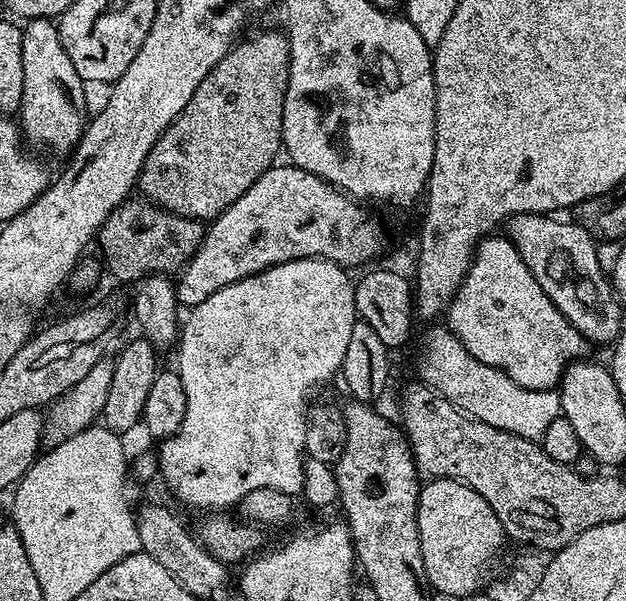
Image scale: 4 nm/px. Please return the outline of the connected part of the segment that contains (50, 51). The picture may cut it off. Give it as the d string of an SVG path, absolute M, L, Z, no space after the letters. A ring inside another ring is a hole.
M52 19L28 21L21 28L23 38L23 94L19 109L21 135L30 145L50 148L53 152L72 153L85 131L86 81L79 78L71 58L63 50L63 42Z

